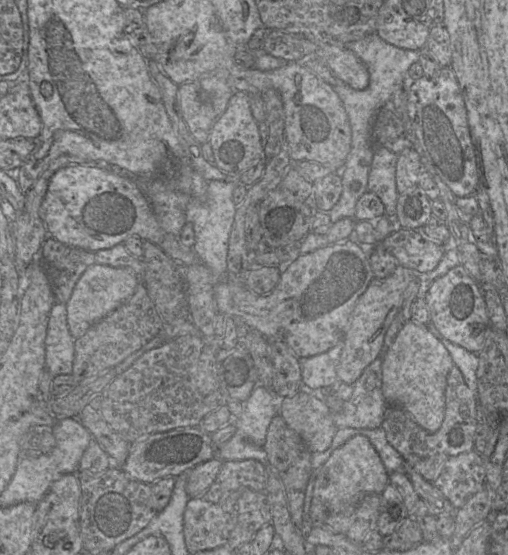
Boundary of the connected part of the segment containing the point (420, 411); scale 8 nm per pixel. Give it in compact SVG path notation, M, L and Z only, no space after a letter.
M408 320L383 355L382 392L387 405L404 409L426 431L437 431L444 418L447 376L453 366L449 352L429 330L429 324Z

